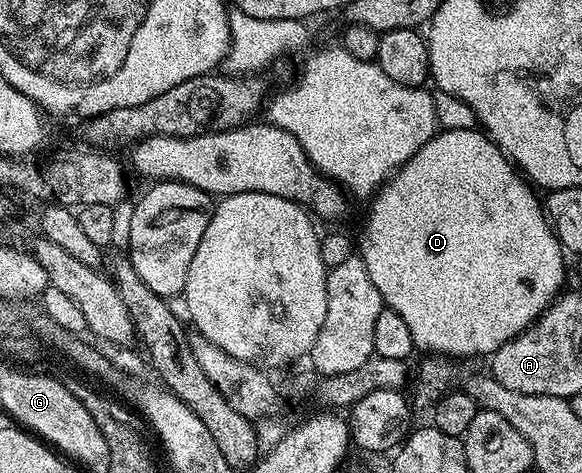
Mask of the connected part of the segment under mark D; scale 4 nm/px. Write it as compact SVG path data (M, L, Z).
M473 128L468 130L443 130L437 132L436 136L431 137L424 146L418 150L418 152L411 157L408 162L379 189L376 190L374 196L371 198L370 204L372 206L368 209L368 218L364 221L364 230L360 233L360 241L358 237L358 256L366 263L366 271L370 275L370 280L373 281L374 287L378 287L378 295L382 295L385 306L387 308L398 311L398 315L402 315L402 320L406 323L406 328L410 330L410 335L414 339L416 344L416 349L424 355L441 355L446 359L457 359L456 357L484 357L487 358L489 355L495 353L498 347L502 347L510 339L514 339L523 331L527 329L529 325L533 325L538 318L544 313L545 309L556 300L558 294L565 288L564 285L564 257L566 258L565 250L562 248L560 240L556 238L556 234L552 232L552 224L548 221L548 215L545 209L545 206L542 204L541 198L540 201L536 198L537 190L533 188L531 184L521 174L518 172L517 166L513 165L509 161L507 155L505 155L496 144L492 142L492 138L488 136L487 133L481 131L479 128Z

